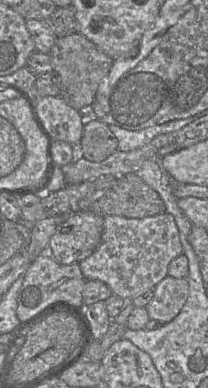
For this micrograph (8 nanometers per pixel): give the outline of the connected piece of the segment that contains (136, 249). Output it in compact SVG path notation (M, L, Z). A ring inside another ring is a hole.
M164 212L144 218L125 218L120 216L105 216L101 242L97 249L79 263L86 280L100 280L107 284L114 295L123 299L132 299L160 283L168 276L170 262L181 255L182 244L176 221L170 213Z

